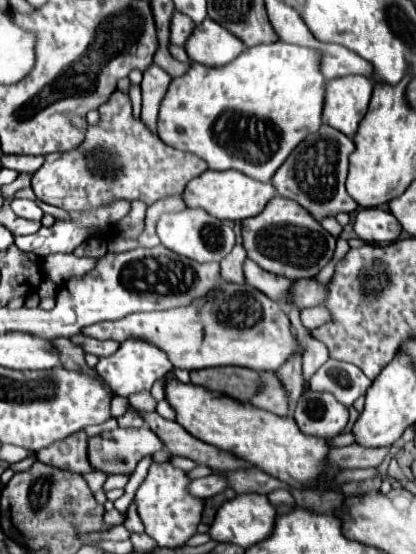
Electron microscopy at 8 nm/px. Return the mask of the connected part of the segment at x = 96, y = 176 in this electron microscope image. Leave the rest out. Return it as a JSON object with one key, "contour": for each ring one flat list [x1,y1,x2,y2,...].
{"contour":[[115,91,111,103,99,107,101,121,87,133,87,143,79,151,51,153,33,173,31,187,39,201,61,207,65,211,91,209,113,199,141,199,155,203,171,191,183,191,185,185,207,171,203,159,165,145,157,135,147,131,143,121,133,119,131,101,125,93]]}

